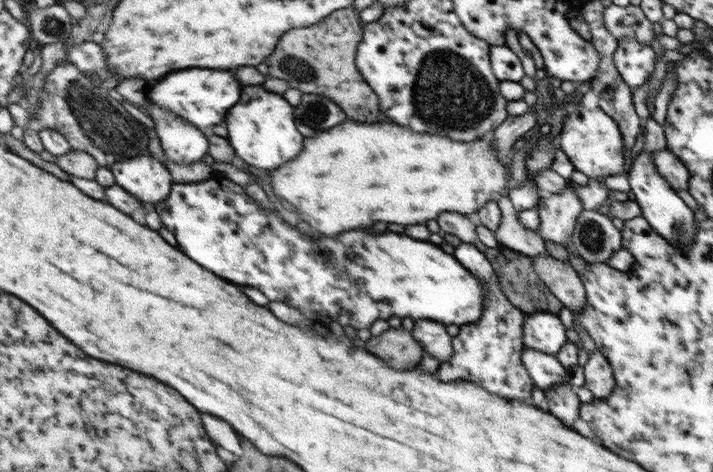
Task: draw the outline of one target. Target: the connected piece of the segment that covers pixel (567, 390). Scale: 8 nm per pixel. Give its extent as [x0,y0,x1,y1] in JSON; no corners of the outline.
[544,381,580,429]

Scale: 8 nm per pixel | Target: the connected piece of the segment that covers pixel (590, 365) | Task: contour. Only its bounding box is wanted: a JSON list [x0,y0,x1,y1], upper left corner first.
[583,349,616,399]

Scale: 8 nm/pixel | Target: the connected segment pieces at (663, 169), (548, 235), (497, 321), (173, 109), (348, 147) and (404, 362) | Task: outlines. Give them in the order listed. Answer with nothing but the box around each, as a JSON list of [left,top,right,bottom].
[[651,148,690,190],[537,181,581,245],[435,243,532,403],[146,70,241,130],[271,118,514,236],[359,328,424,370]]

